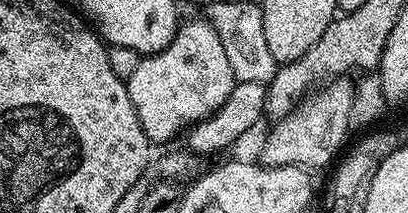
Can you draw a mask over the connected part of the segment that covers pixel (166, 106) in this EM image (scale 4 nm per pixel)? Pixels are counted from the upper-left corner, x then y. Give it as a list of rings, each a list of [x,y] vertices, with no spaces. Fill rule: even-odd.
[[[199,18],[193,19],[192,22],[184,21],[175,39],[160,54],[140,57],[133,76],[125,79],[129,100],[133,100],[133,108],[137,112],[137,120],[141,120],[141,128],[145,128],[152,143],[167,142],[170,138],[177,137],[179,132],[186,132],[201,120],[208,118],[235,87],[237,79],[233,72],[233,64],[229,64],[229,56],[225,56],[225,48],[217,32],[210,22]]]

